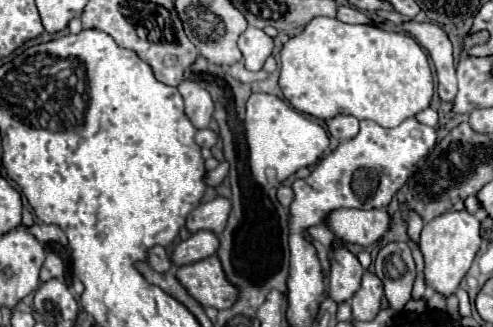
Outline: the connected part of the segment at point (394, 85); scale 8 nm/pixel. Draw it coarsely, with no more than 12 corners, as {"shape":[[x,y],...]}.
{"shape":[[314,18],[280,52],[302,114],[394,128],[430,106],[408,34]]}

